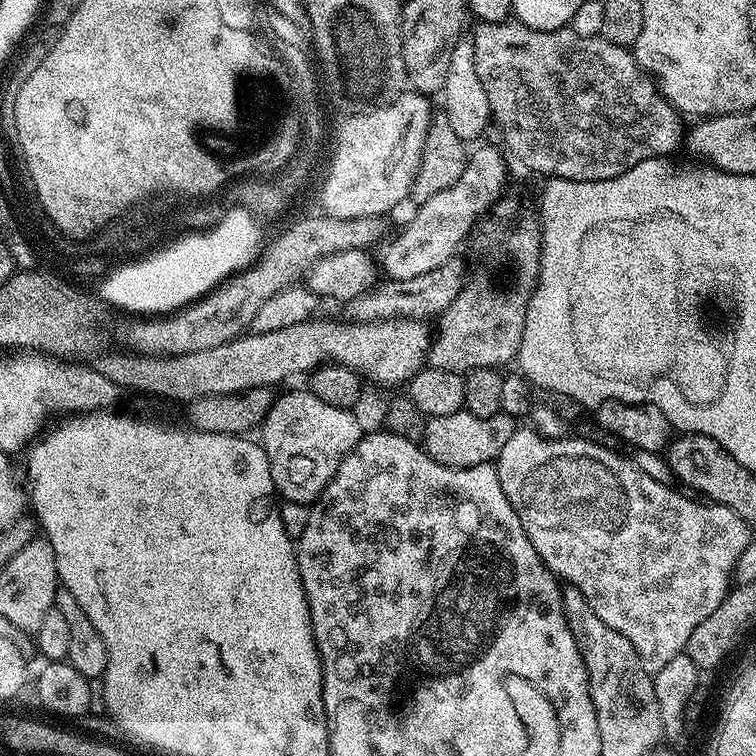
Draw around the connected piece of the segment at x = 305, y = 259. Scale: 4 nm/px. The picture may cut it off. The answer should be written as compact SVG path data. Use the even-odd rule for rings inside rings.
M327 214L319 215L294 221L272 245L269 243L261 251L249 268L232 273L223 284L217 284L199 300L155 318L129 319L132 321L120 328L120 340L124 343L121 345L143 356L194 354L198 350L222 346L245 335L251 329L254 314L258 314L260 307L282 289L293 287L299 281L296 279L299 276L301 279L319 259L351 248L371 249L371 244L378 243L384 232L379 216L343 220Z

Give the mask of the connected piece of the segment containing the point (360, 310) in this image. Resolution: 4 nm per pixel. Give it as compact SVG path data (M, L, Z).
M453 258L442 262L442 266L438 266L438 270L430 270L430 274L418 274L418 278L385 279L367 292L347 302L347 319L357 324L378 322L379 320L429 321L430 316L439 317L441 312L445 312L450 305L456 303L465 276L466 268L464 272L463 262L460 261L460 258Z

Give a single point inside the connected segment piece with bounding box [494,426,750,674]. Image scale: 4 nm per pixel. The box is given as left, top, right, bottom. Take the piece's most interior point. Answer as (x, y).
(653, 564)

